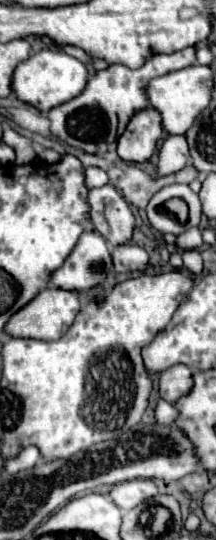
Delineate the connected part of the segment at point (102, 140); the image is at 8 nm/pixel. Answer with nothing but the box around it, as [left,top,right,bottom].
[48,46,196,154]

